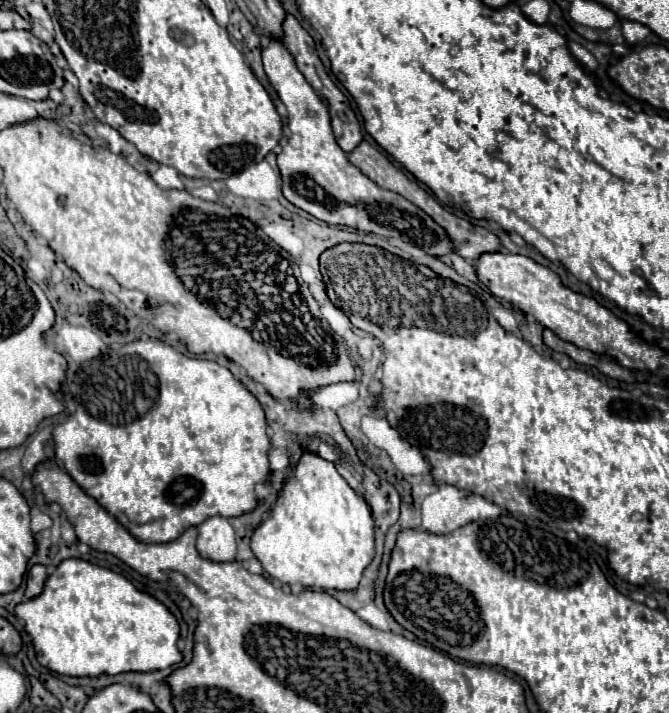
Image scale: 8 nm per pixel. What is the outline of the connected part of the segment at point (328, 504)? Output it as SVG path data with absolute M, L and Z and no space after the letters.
M302 451L294 473L284 479L270 515L254 529L250 549L262 563L264 571L280 583L302 583L310 589L356 589L364 567L374 557L374 521L370 507L364 497L346 483L334 463L310 451Z

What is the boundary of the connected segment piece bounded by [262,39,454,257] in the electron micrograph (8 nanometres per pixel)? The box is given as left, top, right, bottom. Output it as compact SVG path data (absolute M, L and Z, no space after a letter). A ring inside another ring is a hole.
M270 39L270 45L262 51L262 61L270 83L288 109L290 137L282 153L278 155L278 167L284 181L284 197L292 205L328 225L346 225L352 229L362 229L366 233L376 233L380 237L402 237L402 241L412 241L428 255L436 257L452 253L452 239L430 215L426 215L420 207L416 207L402 195L378 187L348 161L346 153L336 145L328 107L308 85L308 81L304 81L304 75L296 69L296 63L292 61L292 55L284 47L284 43ZM322 197L326 197L328 203L324 203Z

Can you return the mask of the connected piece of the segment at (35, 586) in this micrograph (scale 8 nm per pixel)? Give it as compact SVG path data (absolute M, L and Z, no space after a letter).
M32 565L32 567L30 567L28 579L26 579L26 597L28 597L28 599L40 595L46 577L48 577L48 571L46 571L44 565Z

